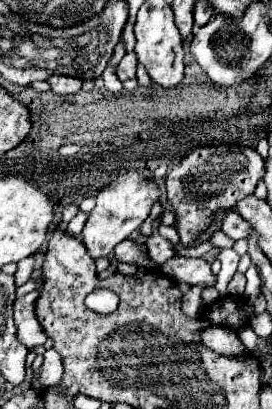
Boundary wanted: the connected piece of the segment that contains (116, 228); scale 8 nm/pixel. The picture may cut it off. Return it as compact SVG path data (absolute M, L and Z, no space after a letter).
M130 171L116 181L112 181L108 187L104 187L96 197L96 207L88 213L88 221L82 229L82 241L90 253L92 259L106 257L120 241L128 239L150 215L152 203L158 199L156 185L142 177L136 171Z

